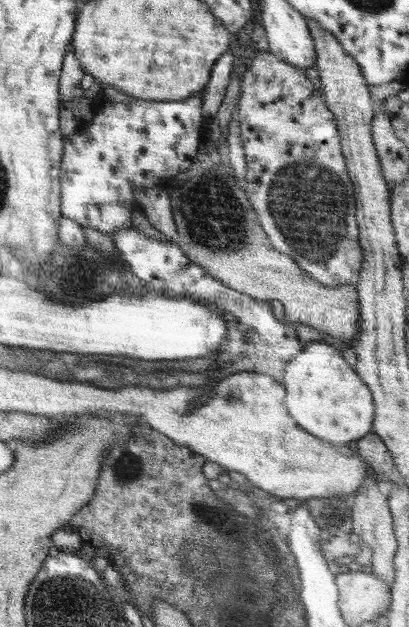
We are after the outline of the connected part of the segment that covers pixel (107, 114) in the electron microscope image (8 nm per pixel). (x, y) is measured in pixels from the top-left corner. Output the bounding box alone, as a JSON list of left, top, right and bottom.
[60,91,202,237]

